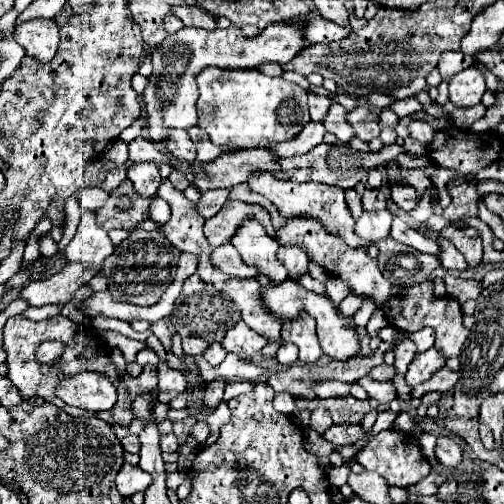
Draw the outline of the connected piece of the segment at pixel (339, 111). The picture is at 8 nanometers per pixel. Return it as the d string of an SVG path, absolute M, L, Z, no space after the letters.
M331 102L329 110L327 110L325 118L323 118L323 126L325 126L325 130L331 132L331 134L335 134L337 140L343 142L343 144L349 142L349 138L355 136L353 130L351 130L351 126L349 126L347 120L345 120L345 114L347 114L347 110L345 110L341 104Z

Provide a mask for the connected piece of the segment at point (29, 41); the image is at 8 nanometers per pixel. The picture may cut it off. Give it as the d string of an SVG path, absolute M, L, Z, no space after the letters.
M33 18L15 26L15 40L27 54L49 62L59 44L59 26L51 18Z

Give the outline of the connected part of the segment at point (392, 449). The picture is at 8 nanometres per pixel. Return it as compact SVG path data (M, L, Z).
M383 430L375 438L371 438L357 452L357 462L363 464L365 470L373 470L381 474L389 482L389 486L399 486L399 488L415 484L419 482L419 478L425 478L431 472L431 464L427 462L427 458L423 458L417 438L413 434L397 432L397 430Z

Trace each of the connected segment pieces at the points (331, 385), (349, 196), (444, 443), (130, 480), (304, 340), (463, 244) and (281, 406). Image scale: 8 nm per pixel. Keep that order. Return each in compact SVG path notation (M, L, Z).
M327 380L315 388L319 398L335 398L335 396L347 396L351 390L351 382L337 382L337 380Z
M347 188L347 190L345 190L345 200L347 200L349 212L351 212L353 218L357 220L357 218L363 214L363 208L361 208L361 196L359 196L353 188Z
M439 436L439 446L435 448L437 460L449 468L455 468L463 462L463 448L449 436Z
M123 464L117 478L115 478L117 490L123 496L131 496L135 492L143 492L147 490L147 486L151 484L151 476L147 472L143 472L139 466L131 466L131 464Z
M303 314L303 318L297 318L295 322L285 322L281 338L283 342L293 342L299 348L299 360L303 364L315 364L323 356L315 332L315 320L309 314Z
M453 226L443 228L439 234L455 244L455 248L465 256L469 266L477 266L481 262L481 254L483 254L481 238L469 238L469 236L463 234L463 230L453 228Z
M279 392L273 398L273 408L281 414L293 414L295 412L295 398L287 392Z

